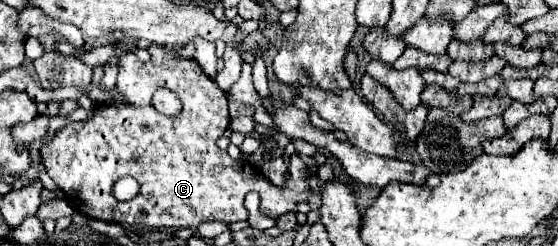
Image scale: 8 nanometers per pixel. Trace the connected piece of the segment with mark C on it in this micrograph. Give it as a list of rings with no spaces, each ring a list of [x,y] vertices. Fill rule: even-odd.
[[[151,45],[149,47],[149,53],[153,53],[153,57],[151,57],[151,61],[149,63],[143,63],[143,61],[139,61],[137,59],[137,55],[133,55],[133,53],[127,53],[127,55],[121,55],[121,59],[119,59],[119,71],[121,71],[121,79],[117,81],[117,85],[115,85],[115,91],[117,93],[121,93],[123,95],[123,99],[125,101],[107,101],[107,103],[101,103],[101,105],[97,105],[95,107],[95,111],[93,111],[93,115],[87,119],[87,121],[71,121],[71,123],[67,123],[63,129],[59,129],[57,133],[55,133],[55,137],[47,143],[47,145],[43,145],[41,147],[41,163],[45,165],[45,169],[47,169],[47,173],[49,173],[49,177],[61,187],[61,191],[65,193],[65,197],[67,197],[67,201],[69,201],[69,205],[75,209],[75,211],[79,211],[79,213],[83,213],[83,215],[87,215],[87,217],[91,217],[91,219],[101,219],[101,221],[113,221],[113,223],[127,223],[127,225],[145,225],[145,227],[157,227],[157,229],[161,229],[161,227],[165,227],[165,229],[197,229],[201,223],[205,223],[205,221],[221,221],[221,223],[235,223],[235,221],[247,221],[247,209],[245,209],[245,205],[243,205],[243,199],[245,199],[245,195],[249,193],[249,191],[257,191],[259,195],[261,195],[261,203],[259,203],[259,211],[263,213],[263,215],[267,215],[267,217],[281,217],[283,213],[289,213],[289,211],[293,211],[295,209],[295,205],[297,203],[301,203],[301,201],[307,201],[307,197],[311,195],[309,193],[309,187],[307,187],[307,165],[297,157],[297,155],[293,155],[291,157],[291,161],[289,161],[289,169],[285,171],[285,183],[279,187],[279,185],[275,185],[275,183],[271,183],[259,169],[255,169],[255,165],[251,165],[249,161],[235,161],[235,159],[231,159],[229,155],[227,155],[227,151],[221,151],[219,147],[217,147],[217,139],[223,135],[223,131],[229,127],[229,121],[231,121],[231,117],[229,117],[229,111],[227,111],[227,93],[225,91],[221,91],[221,87],[215,83],[215,79],[211,79],[211,77],[207,77],[205,73],[203,73],[203,69],[201,69],[201,65],[195,61],[195,59],[187,59],[187,57],[181,57],[175,49],[165,49],[165,47],[161,47],[161,45]],[[161,87],[165,87],[165,89],[169,89],[169,91],[173,91],[181,101],[183,101],[183,109],[181,109],[181,113],[179,115],[175,115],[175,117],[167,117],[167,115],[163,115],[163,113],[159,113],[153,105],[151,105],[151,99],[153,99],[153,93],[157,91],[157,89],[161,89]],[[125,175],[131,175],[131,177],[135,177],[137,181],[139,181],[139,185],[141,185],[141,189],[139,189],[139,195],[137,197],[133,197],[131,201],[117,201],[115,197],[113,197],[113,193],[111,193],[111,189],[113,189],[113,183],[117,181],[117,179],[121,179],[121,177],[125,177]]]

